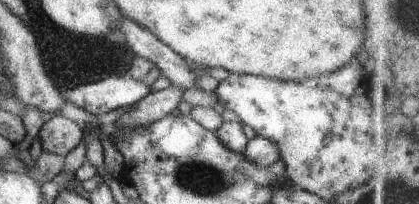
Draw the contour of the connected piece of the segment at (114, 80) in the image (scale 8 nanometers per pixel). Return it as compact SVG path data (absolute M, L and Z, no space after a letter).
M126 74L110 75L104 80L78 85L72 89L62 87L59 92L65 101L97 116L142 101L152 92L152 87Z

